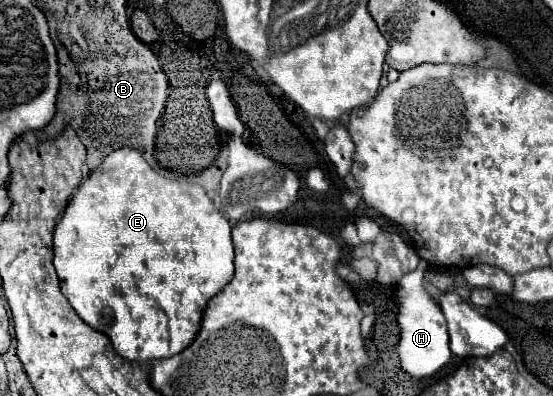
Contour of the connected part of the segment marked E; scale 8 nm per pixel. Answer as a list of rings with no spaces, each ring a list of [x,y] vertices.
[[[120,149],[110,153],[102,167],[92,173],[80,187],[78,193],[72,197],[70,205],[66,207],[62,219],[56,225],[54,231],[54,267],[60,279],[60,291],[64,293],[64,297],[70,301],[70,305],[74,307],[74,311],[78,313],[78,317],[94,327],[96,331],[104,333],[114,351],[128,361],[154,361],[154,359],[168,359],[174,357],[178,353],[182,353],[188,345],[192,345],[192,341],[196,339],[198,331],[200,331],[200,321],[204,315],[204,309],[208,305],[208,301],[214,297],[214,293],[218,293],[230,279],[234,273],[234,245],[232,245],[232,235],[230,235],[230,221],[214,207],[214,203],[208,199],[206,191],[200,185],[190,185],[190,183],[182,183],[182,181],[172,181],[166,179],[162,175],[158,175],[156,171],[150,169],[150,165],[144,161],[144,157],[140,157],[140,151],[134,149]]]

